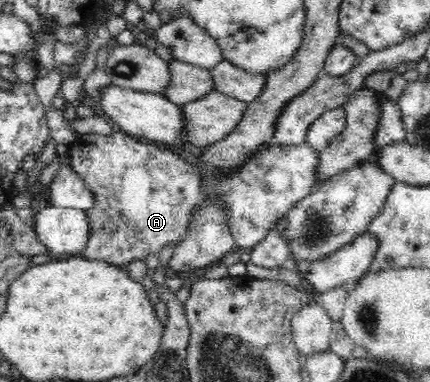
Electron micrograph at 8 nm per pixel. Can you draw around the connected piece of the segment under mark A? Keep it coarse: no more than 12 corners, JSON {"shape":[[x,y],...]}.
{"shape":[[79,135],[95,197],[79,256],[124,266],[181,241],[203,200],[251,249],[313,193],[318,151],[265,143],[201,173],[171,148]]}

